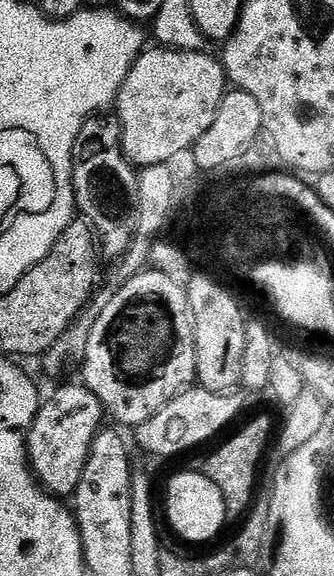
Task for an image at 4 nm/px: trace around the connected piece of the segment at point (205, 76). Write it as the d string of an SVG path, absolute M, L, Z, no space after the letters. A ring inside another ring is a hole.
M145 48L130 67L130 75L126 75L126 83L122 83L114 106L115 116L120 123L120 148L136 167L168 165L179 153L187 149L189 152L196 141L210 131L210 123L214 123L214 115L218 115L218 107L226 92L224 66L217 58L215 61L208 51L195 53L185 49L155 48Z

